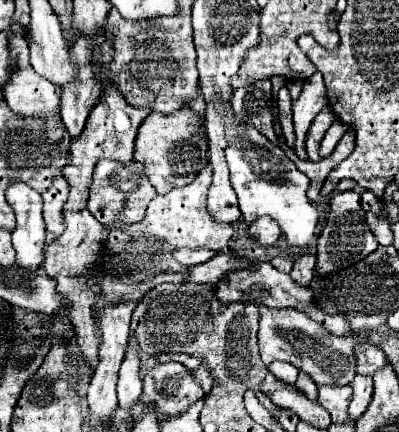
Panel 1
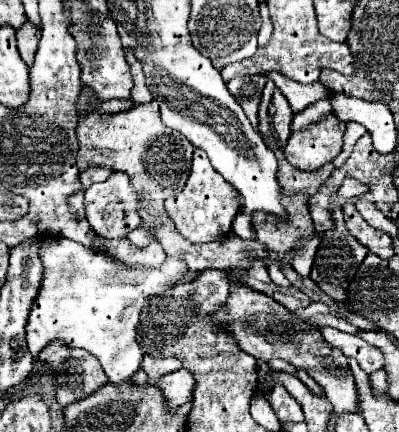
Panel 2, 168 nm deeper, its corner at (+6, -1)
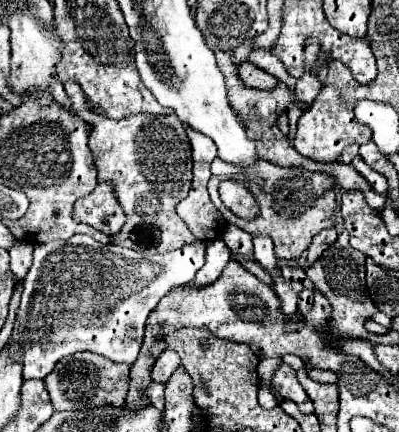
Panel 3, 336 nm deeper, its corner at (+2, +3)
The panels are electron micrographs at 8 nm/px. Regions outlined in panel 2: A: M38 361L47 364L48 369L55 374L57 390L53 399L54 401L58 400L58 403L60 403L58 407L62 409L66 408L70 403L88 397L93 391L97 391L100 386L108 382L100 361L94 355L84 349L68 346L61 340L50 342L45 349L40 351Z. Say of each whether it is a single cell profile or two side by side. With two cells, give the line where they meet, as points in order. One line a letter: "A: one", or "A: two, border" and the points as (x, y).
A: one

